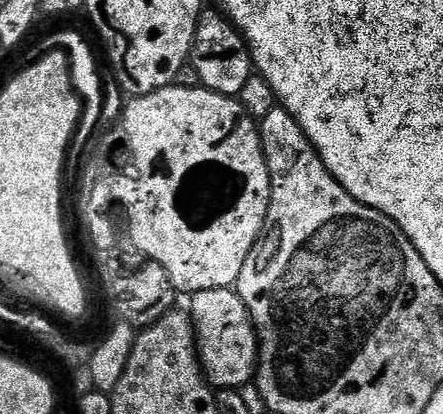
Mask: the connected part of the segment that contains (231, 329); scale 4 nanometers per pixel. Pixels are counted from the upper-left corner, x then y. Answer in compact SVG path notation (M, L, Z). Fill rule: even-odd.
M228 287L208 289L189 296L188 302L188 314L194 322L198 358L207 380L218 389L241 389L247 386L255 378L258 365L258 330L254 328L252 317L237 290Z

